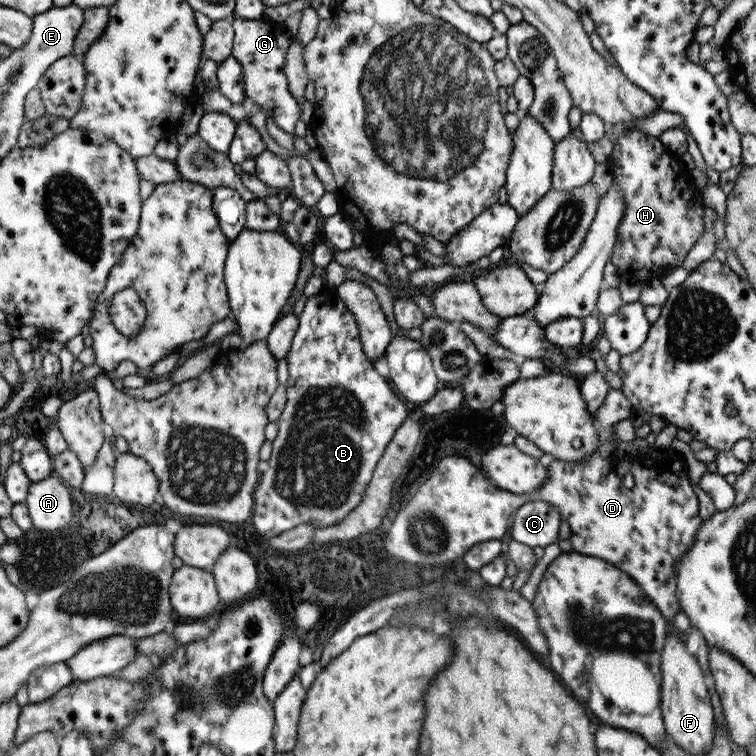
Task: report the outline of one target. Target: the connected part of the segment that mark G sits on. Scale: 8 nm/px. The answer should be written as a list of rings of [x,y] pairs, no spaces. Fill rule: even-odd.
[[[237,15],[229,18],[233,28],[231,57],[241,65],[243,73],[243,91],[249,103],[259,104],[265,116],[271,116],[273,124],[283,132],[293,135],[293,126],[300,118],[300,108],[296,100],[290,96],[285,80],[284,64],[285,51],[289,42],[294,38],[287,38],[282,24],[269,17],[256,20],[245,20]]]

